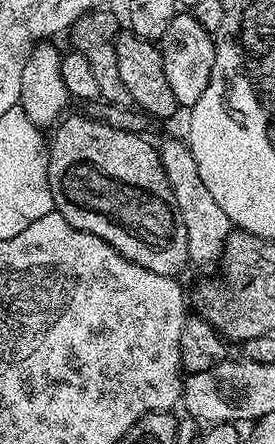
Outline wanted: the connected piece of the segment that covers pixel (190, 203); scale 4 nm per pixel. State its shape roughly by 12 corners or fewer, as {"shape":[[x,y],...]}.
{"shape":[[186,141],[158,147],[190,265],[214,267],[232,232]]}

